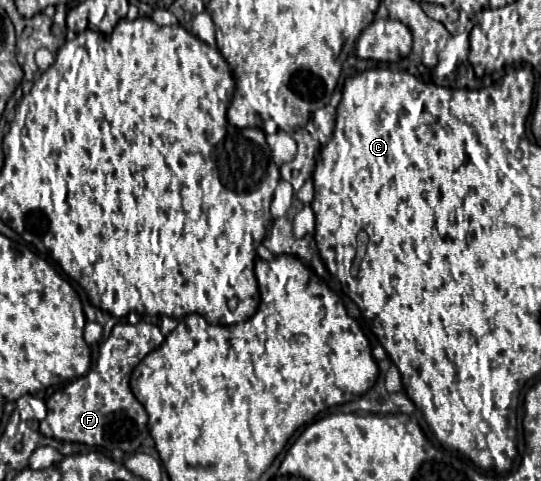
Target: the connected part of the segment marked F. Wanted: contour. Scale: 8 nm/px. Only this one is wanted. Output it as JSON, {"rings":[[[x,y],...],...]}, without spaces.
{"rings":[[[140,322],[136,326],[116,324],[110,338],[100,344],[96,372],[90,372],[84,378],[72,380],[68,386],[64,386],[64,390],[58,390],[46,402],[48,416],[40,424],[40,432],[48,438],[56,438],[56,440],[64,440],[64,442],[80,442],[80,444],[88,444],[88,446],[100,446],[100,448],[106,448],[110,452],[112,450],[120,450],[124,454],[136,452],[140,448],[142,440],[148,436],[148,426],[146,426],[148,414],[146,414],[144,406],[134,398],[128,382],[130,382],[132,370],[144,360],[146,354],[156,350],[162,342],[164,342],[164,336],[162,336],[160,328],[154,324],[146,324],[146,322]]]}

